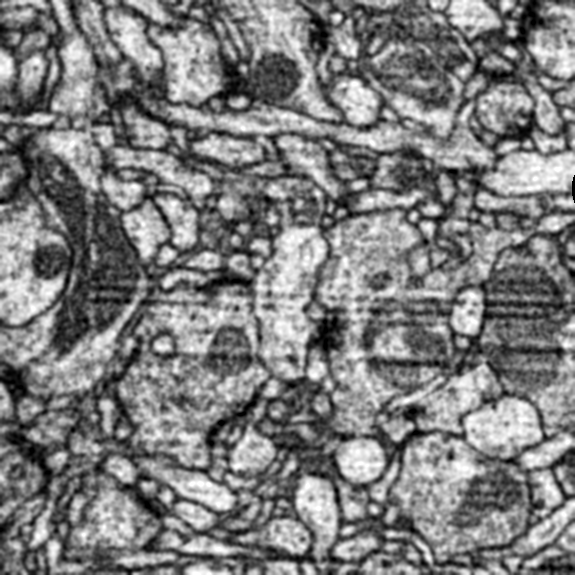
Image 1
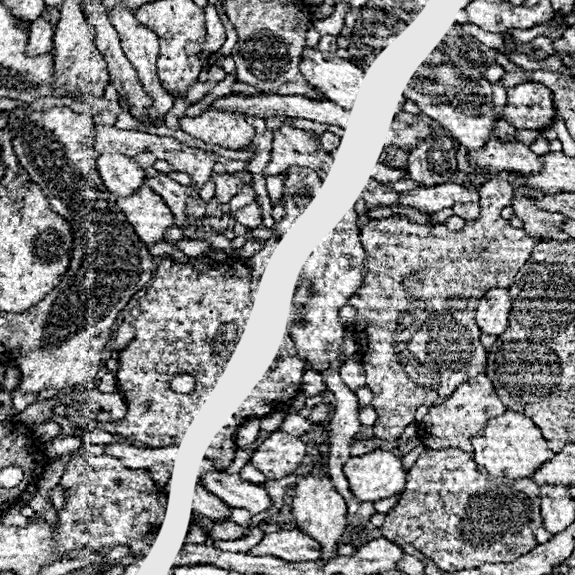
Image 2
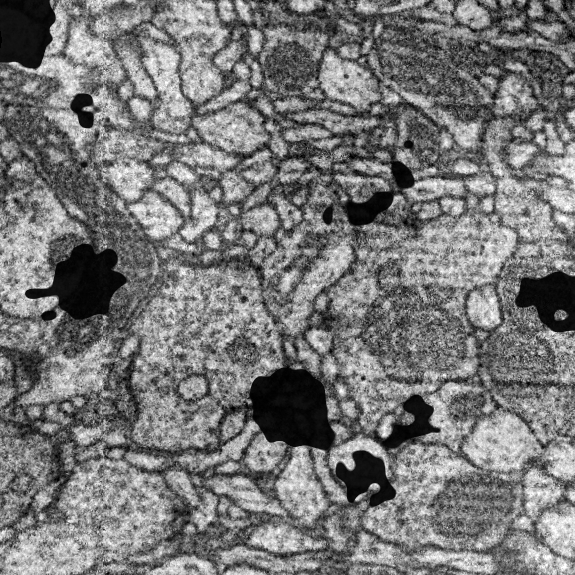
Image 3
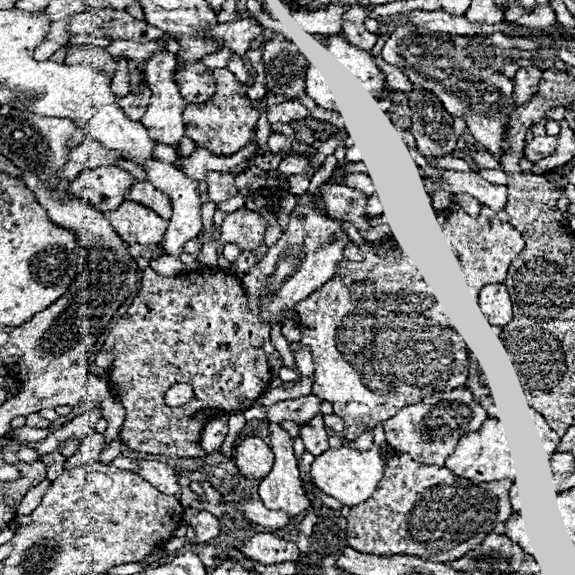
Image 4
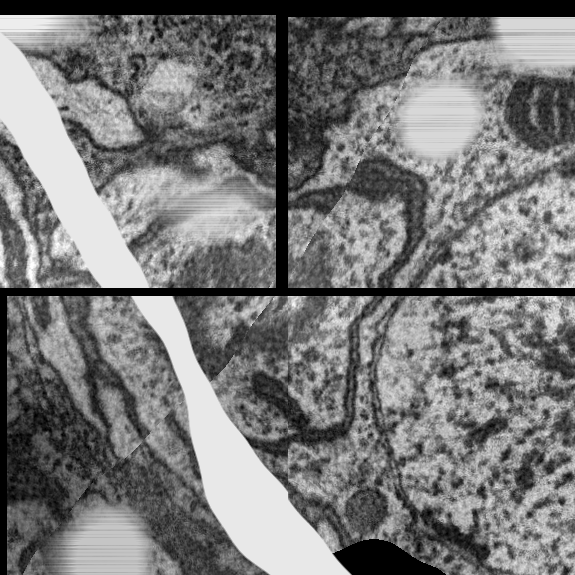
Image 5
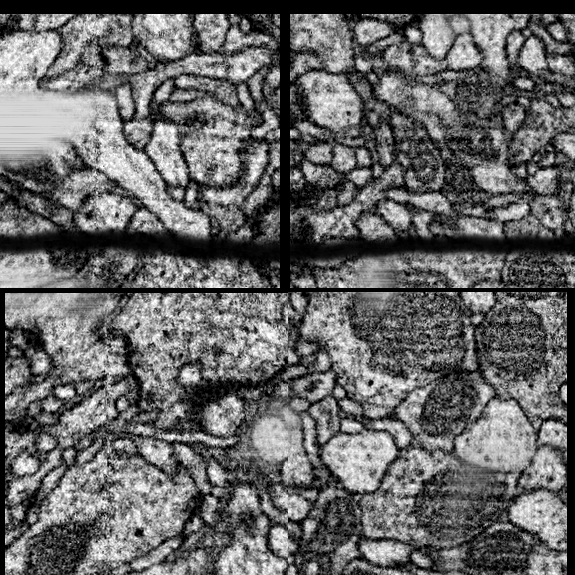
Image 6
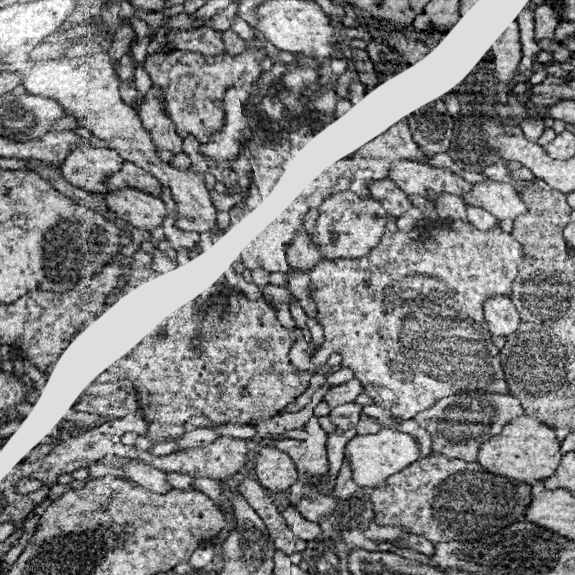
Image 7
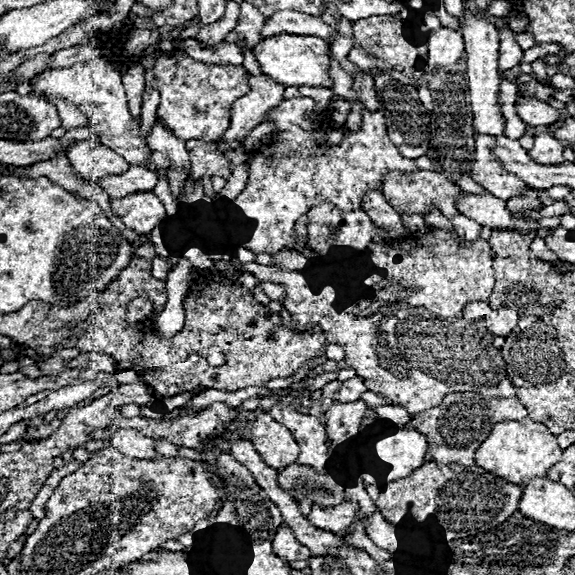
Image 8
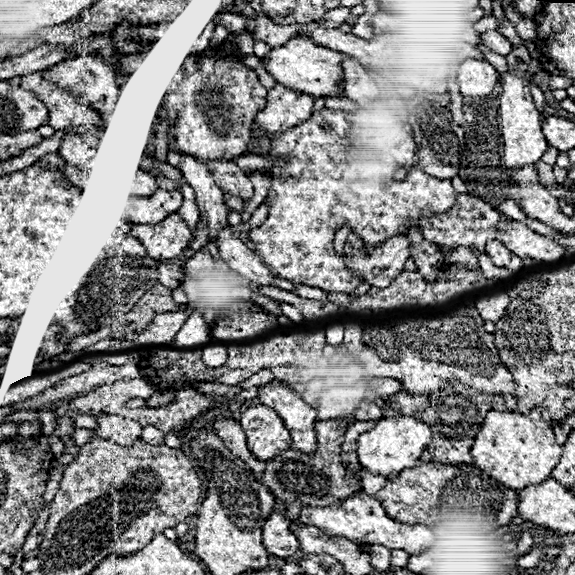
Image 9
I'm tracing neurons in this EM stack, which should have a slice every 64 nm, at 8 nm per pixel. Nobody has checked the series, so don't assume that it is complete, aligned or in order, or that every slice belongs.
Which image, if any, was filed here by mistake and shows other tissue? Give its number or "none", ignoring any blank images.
5

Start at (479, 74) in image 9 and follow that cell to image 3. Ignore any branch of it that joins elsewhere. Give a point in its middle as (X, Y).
(468, 13)

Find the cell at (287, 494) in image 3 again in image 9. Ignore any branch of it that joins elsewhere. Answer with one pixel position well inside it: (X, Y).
(301, 419)

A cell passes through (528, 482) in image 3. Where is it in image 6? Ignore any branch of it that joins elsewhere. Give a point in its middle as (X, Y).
(550, 470)

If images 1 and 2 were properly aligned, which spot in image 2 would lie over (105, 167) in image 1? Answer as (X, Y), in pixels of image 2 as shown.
(103, 152)

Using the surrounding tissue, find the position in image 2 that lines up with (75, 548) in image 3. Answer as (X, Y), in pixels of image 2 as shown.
(60, 541)

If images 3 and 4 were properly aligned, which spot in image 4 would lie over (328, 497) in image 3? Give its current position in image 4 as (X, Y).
(310, 506)

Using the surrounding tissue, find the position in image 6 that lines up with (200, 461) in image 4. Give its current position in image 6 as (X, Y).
(215, 444)

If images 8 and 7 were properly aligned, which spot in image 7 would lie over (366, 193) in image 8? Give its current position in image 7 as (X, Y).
(384, 185)

